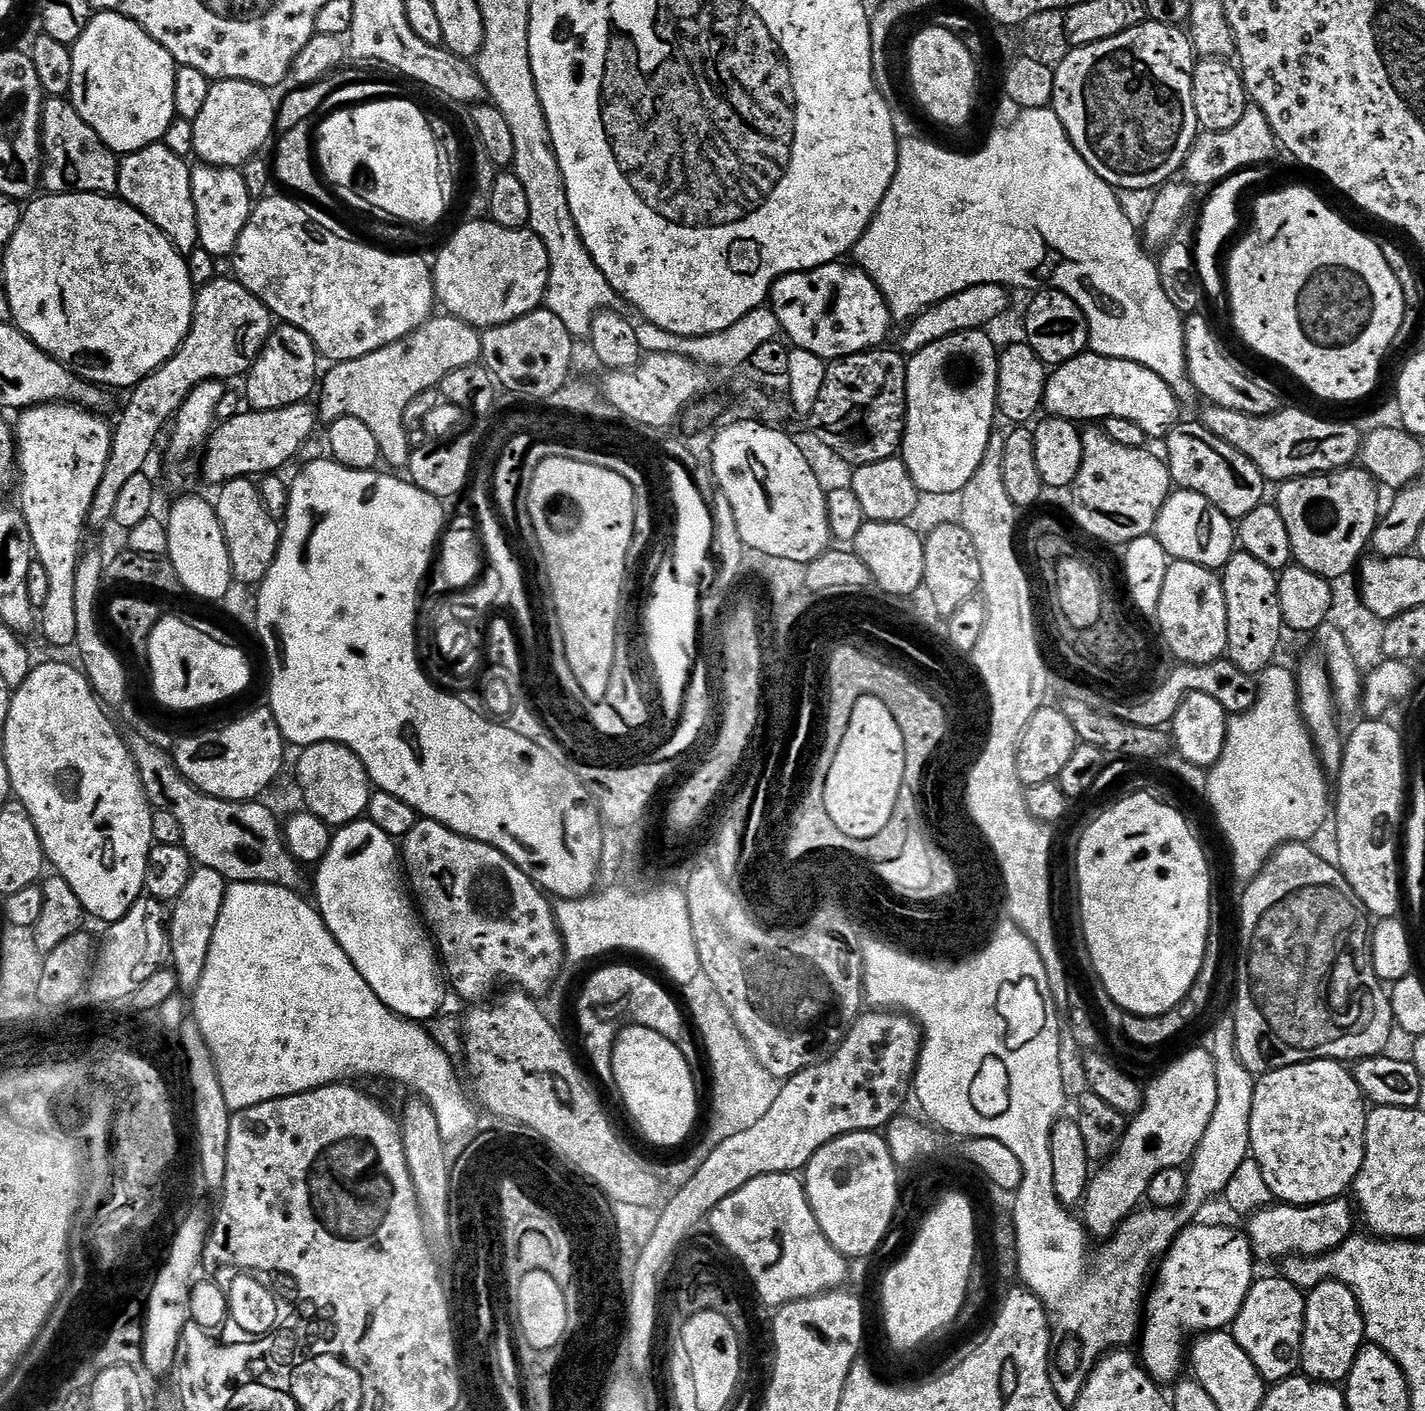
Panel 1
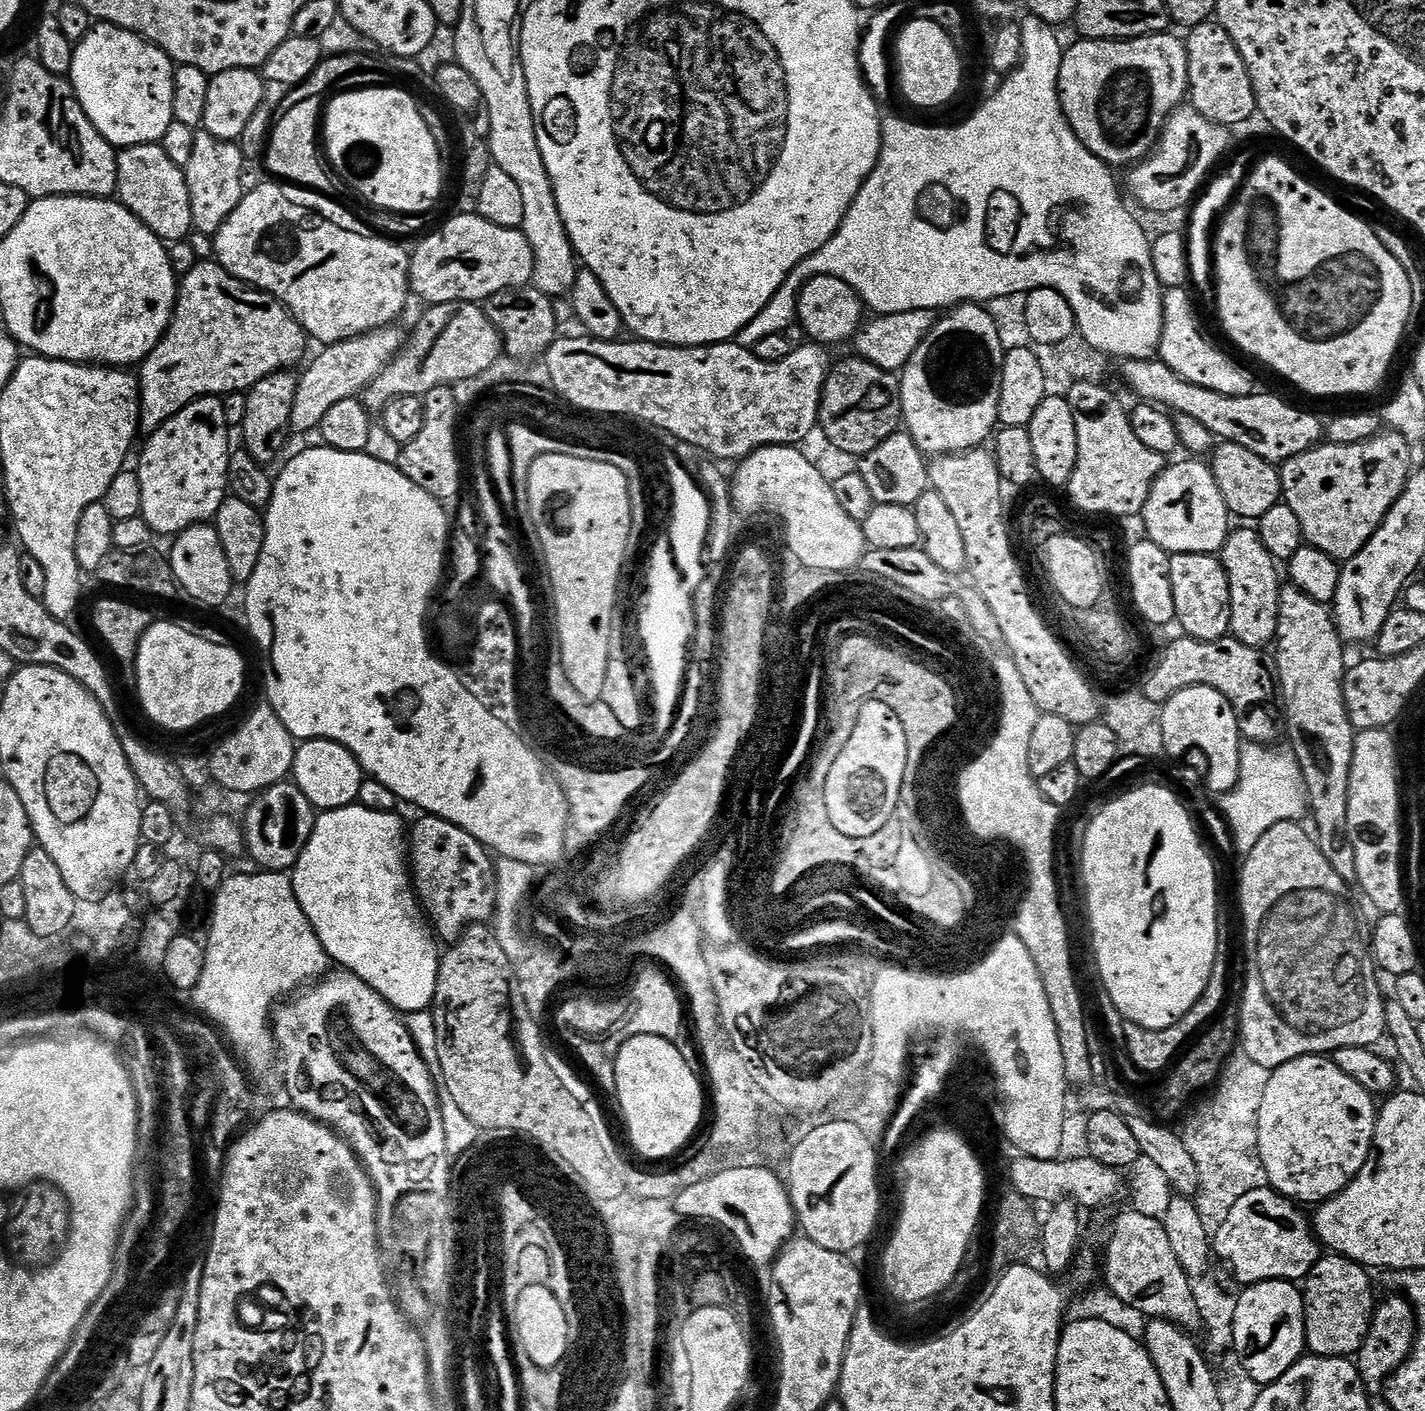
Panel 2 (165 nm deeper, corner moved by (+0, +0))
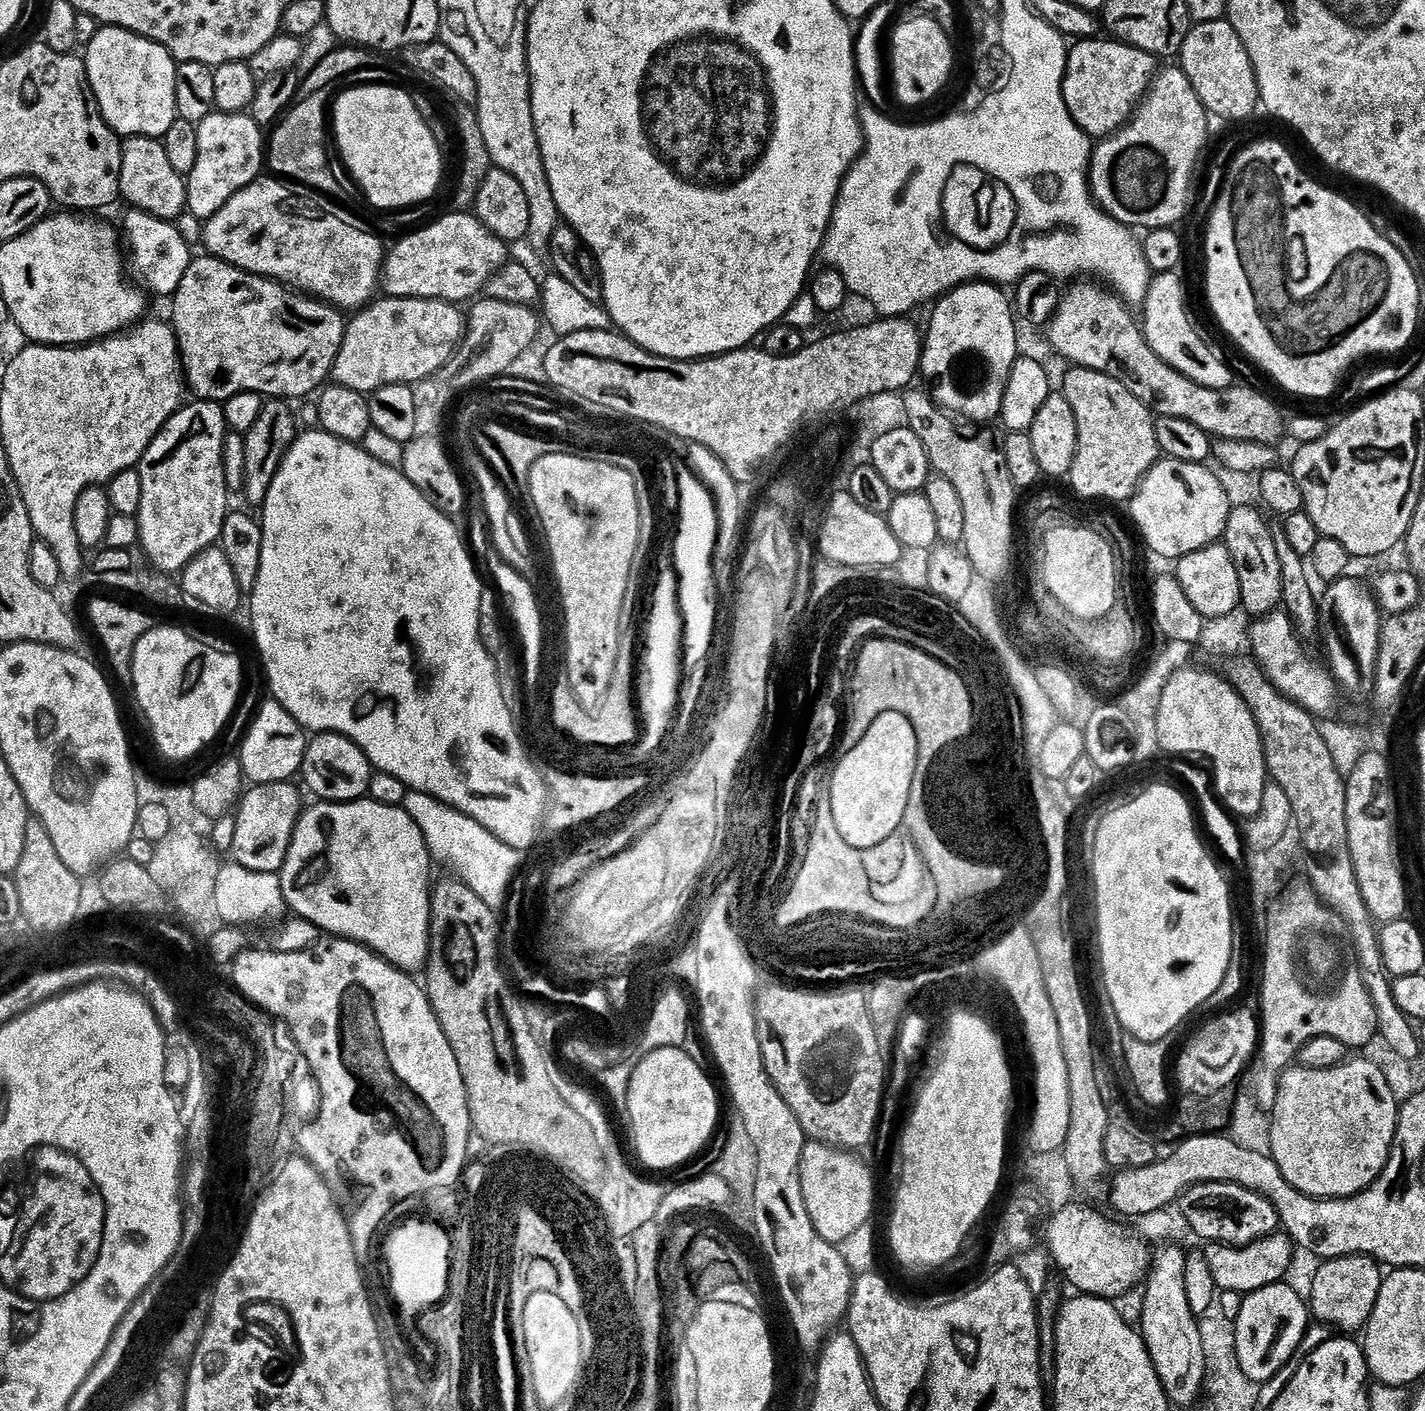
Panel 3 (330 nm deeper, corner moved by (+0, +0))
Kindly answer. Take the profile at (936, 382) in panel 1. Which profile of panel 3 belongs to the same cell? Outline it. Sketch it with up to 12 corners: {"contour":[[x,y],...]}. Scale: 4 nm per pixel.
{"contour":[[1003,289],[935,301],[919,375],[945,412],[1000,415],[1018,359]]}

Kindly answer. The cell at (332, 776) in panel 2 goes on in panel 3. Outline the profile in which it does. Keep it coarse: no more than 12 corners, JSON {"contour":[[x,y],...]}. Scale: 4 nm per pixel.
{"contour":[[350,738],[308,741],[302,777],[332,806],[363,801],[373,771]]}

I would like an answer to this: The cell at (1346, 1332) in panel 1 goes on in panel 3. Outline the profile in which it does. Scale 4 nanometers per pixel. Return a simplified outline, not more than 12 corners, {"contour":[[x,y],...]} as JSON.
{"contour":[[1353,1254],[1312,1276],[1311,1315],[1359,1333],[1378,1302],[1381,1265]]}

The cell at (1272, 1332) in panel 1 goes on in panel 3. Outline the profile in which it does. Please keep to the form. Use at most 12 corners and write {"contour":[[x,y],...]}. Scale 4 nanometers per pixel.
{"contour":[[1288,1282],[1234,1312],[1238,1362],[1264,1382],[1300,1348],[1310,1308]]}

